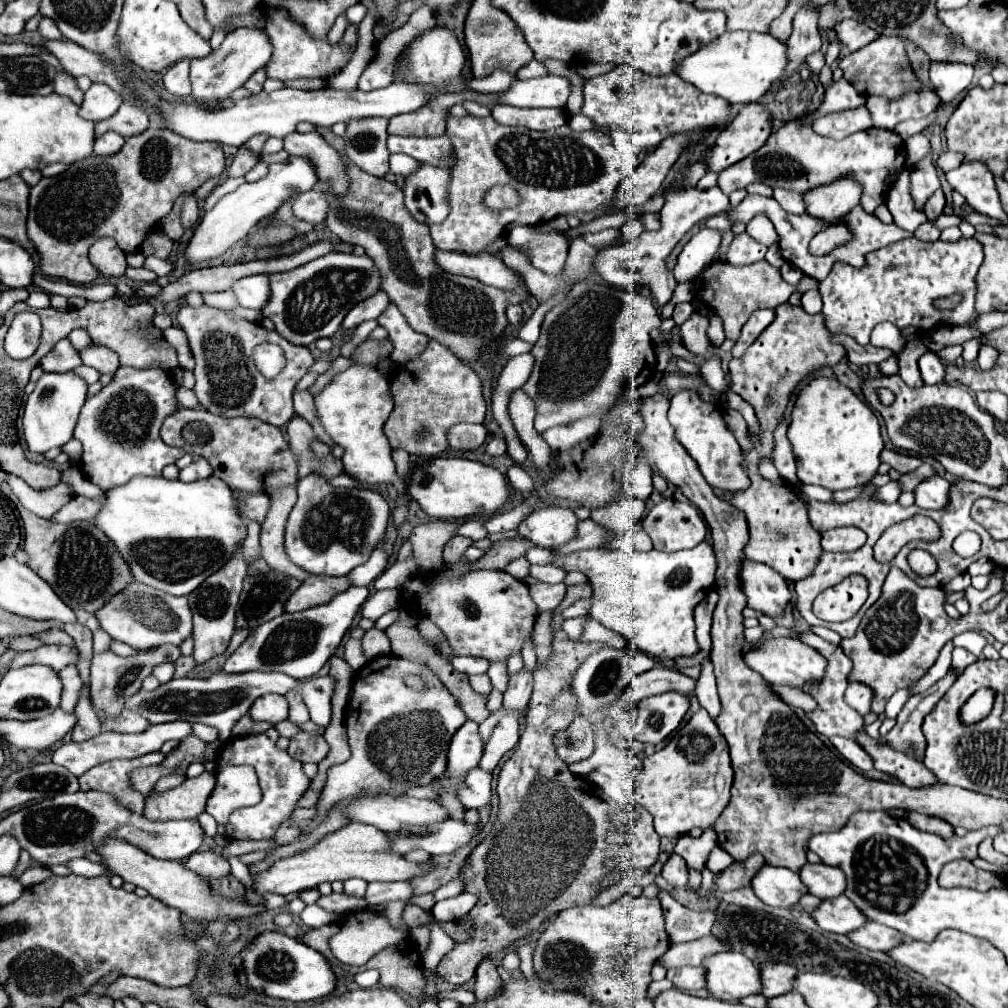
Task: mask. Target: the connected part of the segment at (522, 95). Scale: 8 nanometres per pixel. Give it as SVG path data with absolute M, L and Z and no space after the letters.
M546 74L532 80L514 80L512 86L504 94L500 94L500 102L518 108L564 108L570 92L572 92L572 84L568 78Z

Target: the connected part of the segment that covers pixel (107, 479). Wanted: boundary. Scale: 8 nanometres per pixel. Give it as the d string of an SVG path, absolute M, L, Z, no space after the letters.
M120 366L108 386L104 386L98 394L90 396L86 404L80 410L80 416L76 420L74 428L74 438L80 440L82 444L82 460L80 468L84 476L100 484L102 488L114 488L126 484L132 476L162 476L162 468L168 464L174 464L178 458L182 458L186 452L166 446L160 438L160 426L166 416L170 416L176 408L178 402L174 398L176 386L172 382L170 372L150 368L150 370L134 370L128 366Z

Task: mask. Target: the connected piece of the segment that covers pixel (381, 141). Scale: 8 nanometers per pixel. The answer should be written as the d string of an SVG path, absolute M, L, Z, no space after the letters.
M362 118L362 122L348 122L348 130L344 136L350 160L358 168L378 178L384 178L390 172L386 126L386 118Z

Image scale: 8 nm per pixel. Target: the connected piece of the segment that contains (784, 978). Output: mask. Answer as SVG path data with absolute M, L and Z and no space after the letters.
M760 964L762 966L762 982L766 982L766 990L762 994L766 998L774 998L780 994L790 992L794 986L794 978L798 976L798 970L790 964Z

